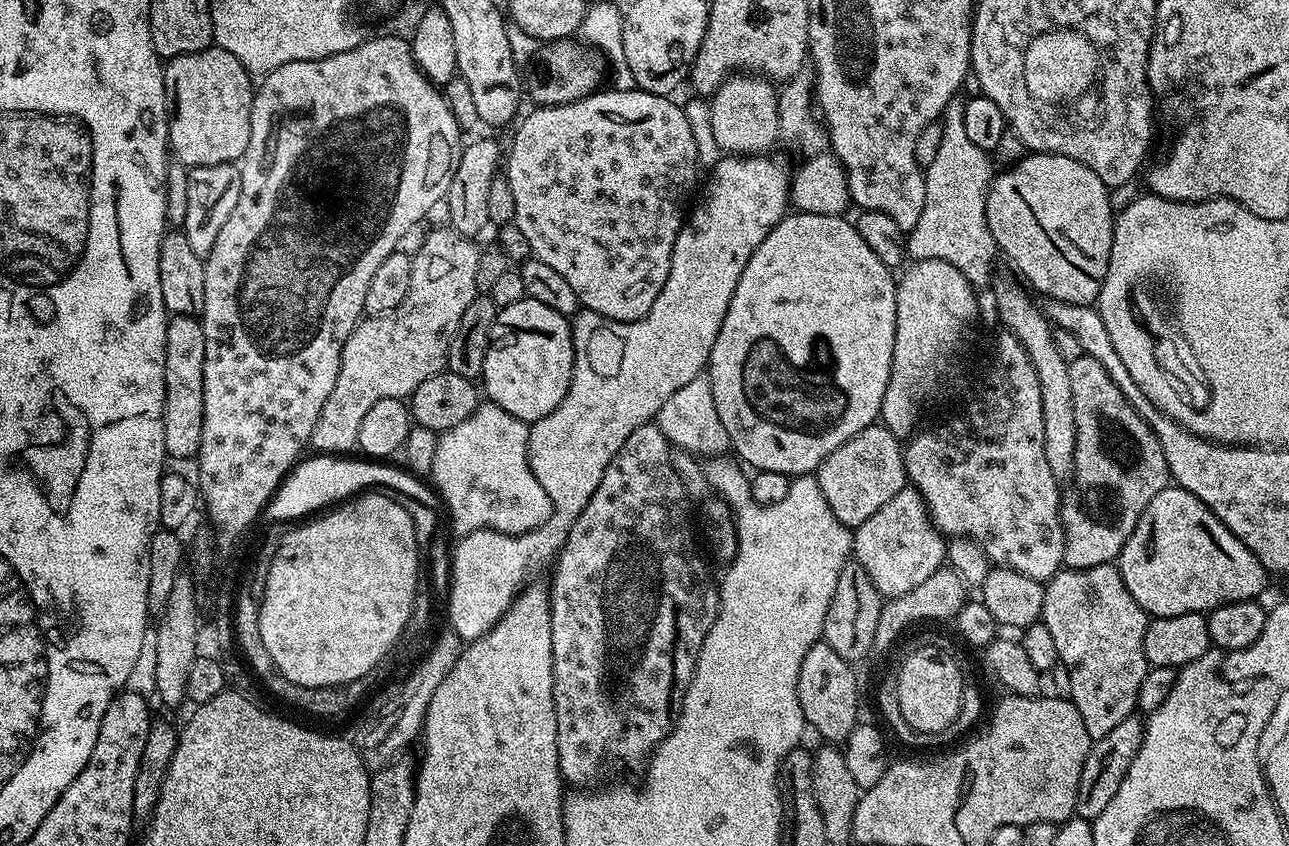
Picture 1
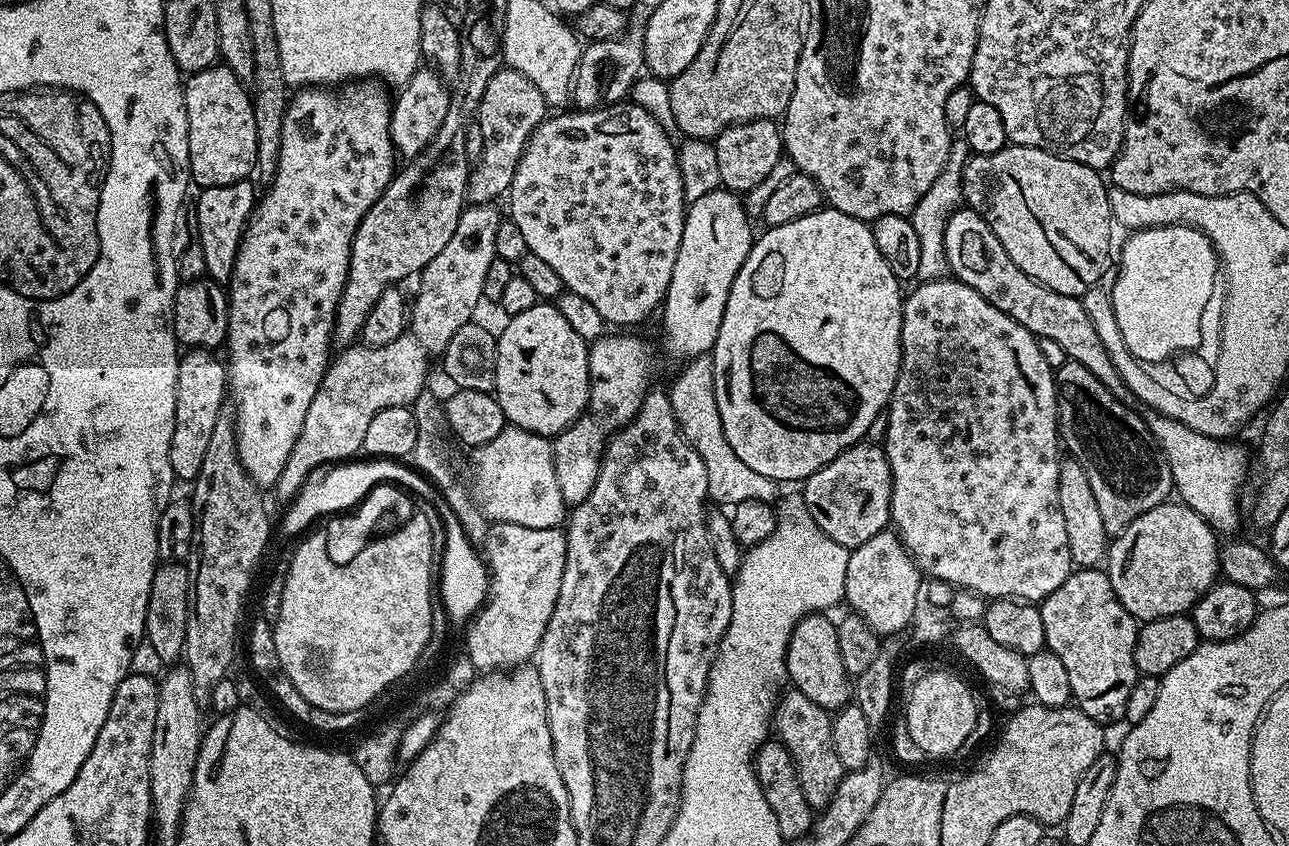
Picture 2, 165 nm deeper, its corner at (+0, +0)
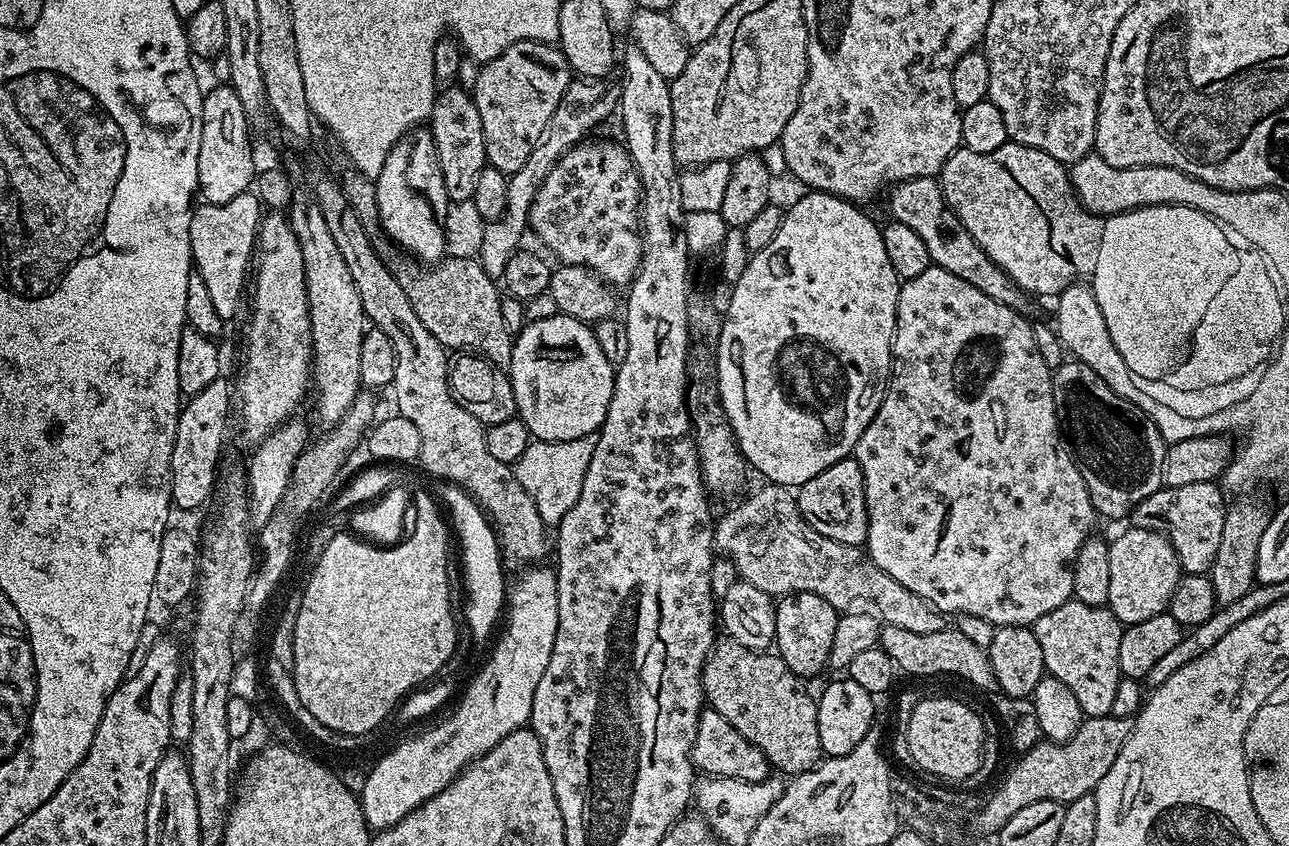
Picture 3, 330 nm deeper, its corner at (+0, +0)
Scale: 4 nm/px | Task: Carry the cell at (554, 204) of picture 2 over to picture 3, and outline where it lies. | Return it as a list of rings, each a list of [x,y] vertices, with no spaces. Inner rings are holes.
[[[595,140],[575,144],[561,156],[550,174],[546,174],[542,186],[536,191],[534,206],[530,206],[528,223],[531,231],[536,231],[537,238],[557,256],[557,261],[588,268],[609,286],[628,286],[640,268],[644,245],[640,240],[642,189],[638,170],[623,143],[611,144],[608,140]]]

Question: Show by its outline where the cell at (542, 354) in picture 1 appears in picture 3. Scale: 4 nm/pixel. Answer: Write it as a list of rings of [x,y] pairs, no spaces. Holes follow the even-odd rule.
[[[556,315],[554,318],[542,318],[542,322],[527,321],[523,325],[525,328],[515,333],[513,344],[513,354],[510,365],[510,375],[512,377],[512,389],[514,390],[514,402],[516,403],[516,416],[528,427],[529,437],[538,440],[549,440],[550,442],[570,442],[574,438],[591,436],[599,433],[606,418],[606,410],[610,410],[610,398],[614,394],[614,382],[616,381],[616,368],[602,354],[602,346],[598,346],[598,338],[595,331],[585,321],[575,320],[569,316]]]

